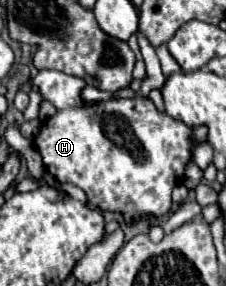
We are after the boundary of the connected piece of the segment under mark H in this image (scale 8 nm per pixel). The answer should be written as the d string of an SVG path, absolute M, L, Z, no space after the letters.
M40 70L38 76L32 80L32 84L38 86L42 98L56 108L56 114L42 124L40 134L34 138L34 144L42 154L46 170L58 182L70 182L82 188L92 206L110 212L122 212L126 218L136 218L144 214L162 216L170 210L172 206L170 192L182 180L184 166L192 158L192 136L196 136L200 142L206 140L206 128L194 130L170 118L168 114L158 112L150 98L136 96L136 98L108 100L86 106L86 102L80 96L84 90L84 80L68 76L58 70Z

